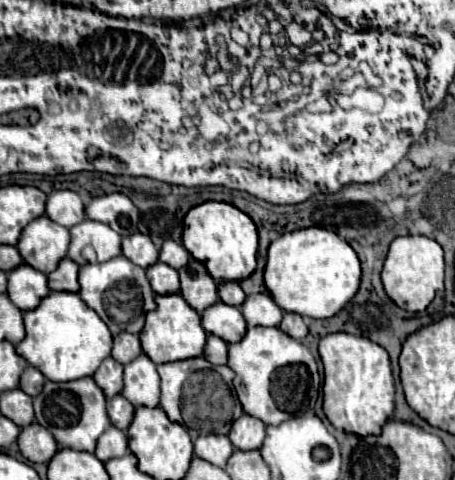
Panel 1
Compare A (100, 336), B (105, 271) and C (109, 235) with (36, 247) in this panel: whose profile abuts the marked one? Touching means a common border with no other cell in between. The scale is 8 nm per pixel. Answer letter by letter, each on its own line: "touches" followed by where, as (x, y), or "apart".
A: apart
B: apart
C: touches (69, 242)

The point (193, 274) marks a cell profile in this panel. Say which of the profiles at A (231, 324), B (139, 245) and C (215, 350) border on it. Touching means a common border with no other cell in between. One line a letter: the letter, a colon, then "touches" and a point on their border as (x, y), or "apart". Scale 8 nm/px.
A: touches (210, 305)
B: apart
C: apart

